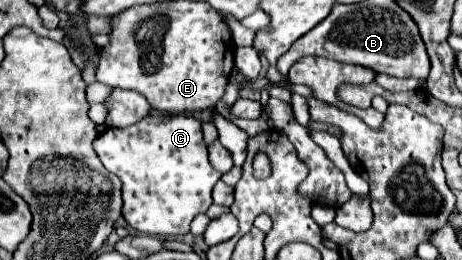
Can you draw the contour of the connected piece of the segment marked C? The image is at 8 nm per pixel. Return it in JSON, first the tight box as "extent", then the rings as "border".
{"extent":[93,115,221,237],"border":[[[149,115],[137,125],[125,129],[111,127],[93,143],[101,163],[115,173],[123,183],[123,217],[139,233],[175,237],[189,233],[189,223],[197,213],[205,213],[211,201],[211,189],[221,175],[207,159],[207,145],[203,141],[201,123],[191,115]]]}

